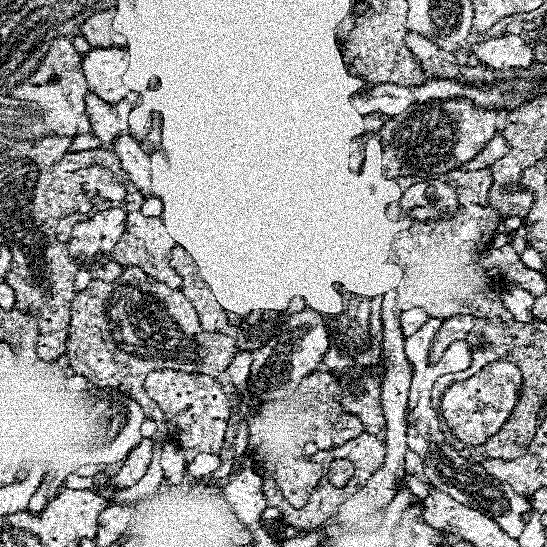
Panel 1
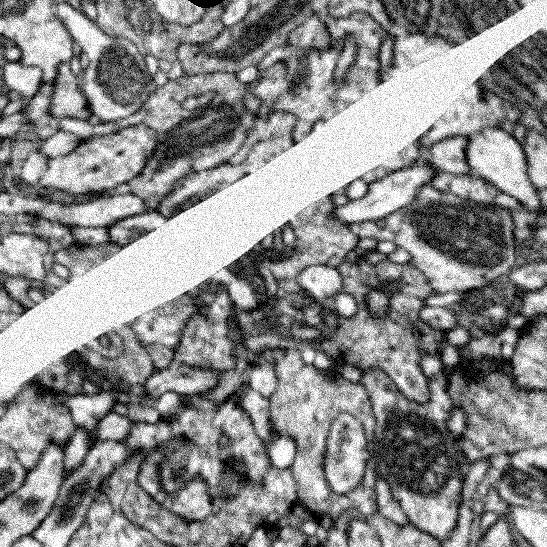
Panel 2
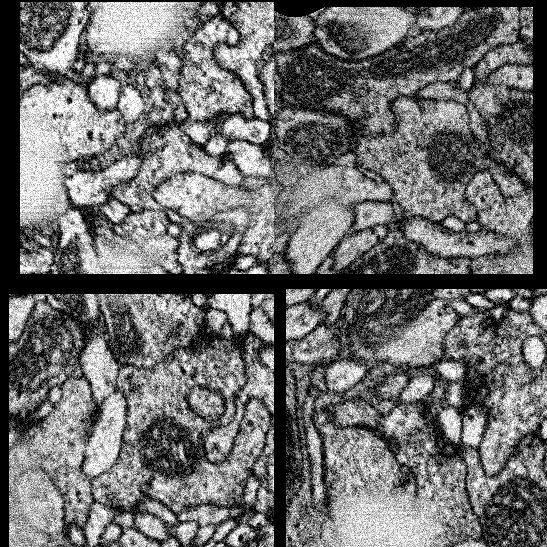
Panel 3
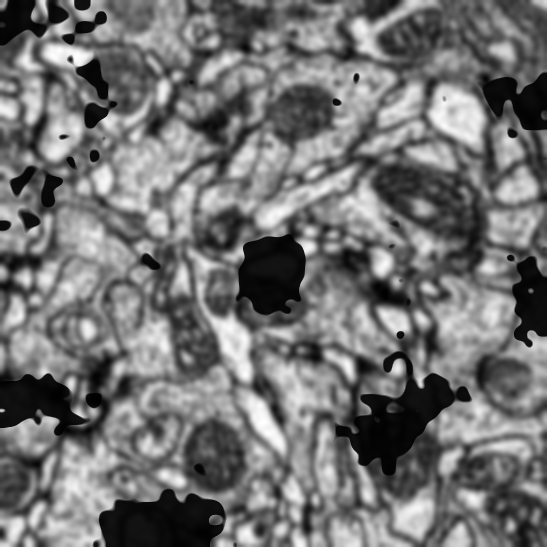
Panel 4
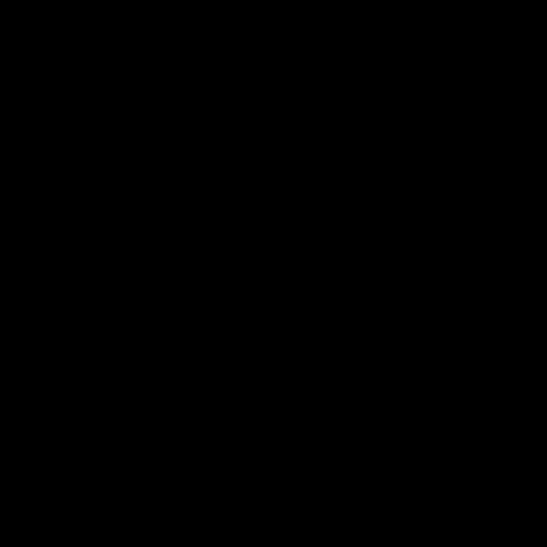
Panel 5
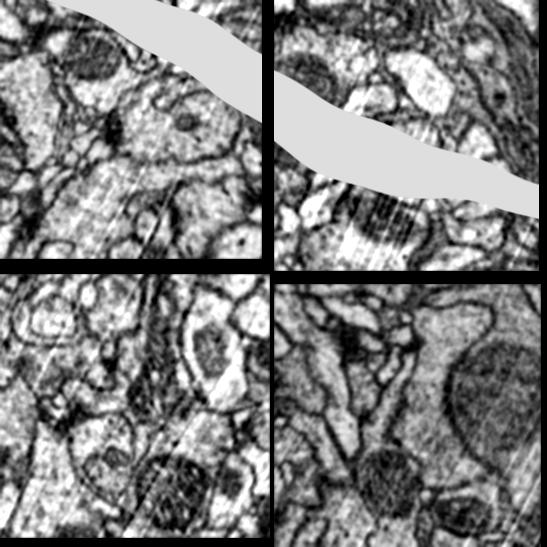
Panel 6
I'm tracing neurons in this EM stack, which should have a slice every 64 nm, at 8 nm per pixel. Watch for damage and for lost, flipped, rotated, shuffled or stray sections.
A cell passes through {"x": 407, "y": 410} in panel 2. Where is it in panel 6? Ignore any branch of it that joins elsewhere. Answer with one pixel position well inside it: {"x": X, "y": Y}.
{"x": 387, "y": 477}

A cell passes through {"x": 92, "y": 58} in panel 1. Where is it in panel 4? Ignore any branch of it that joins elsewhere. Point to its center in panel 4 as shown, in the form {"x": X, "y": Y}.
{"x": 453, "y": 111}

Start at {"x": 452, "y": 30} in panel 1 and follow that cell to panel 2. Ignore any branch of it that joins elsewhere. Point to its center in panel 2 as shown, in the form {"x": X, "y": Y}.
{"x": 541, "y": 479}

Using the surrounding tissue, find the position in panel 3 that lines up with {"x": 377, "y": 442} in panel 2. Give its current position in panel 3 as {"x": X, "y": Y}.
{"x": 546, "y": 491}

